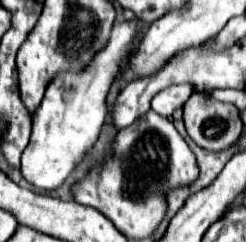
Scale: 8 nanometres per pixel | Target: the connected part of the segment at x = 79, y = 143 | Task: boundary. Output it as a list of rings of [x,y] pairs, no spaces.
[[[116,21],[108,45],[96,55],[90,69],[78,73],[58,73],[48,85],[32,119],[30,143],[22,153],[22,175],[36,189],[60,189],[76,171],[78,163],[84,161],[88,149],[94,147],[106,119],[106,95],[118,71],[118,63],[128,53],[142,25],[142,21]]]

